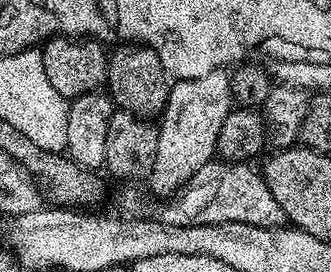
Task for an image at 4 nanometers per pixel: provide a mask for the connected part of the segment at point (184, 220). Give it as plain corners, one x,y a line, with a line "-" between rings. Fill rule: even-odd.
213,159
202,167
188,181
188,184
175,194
174,199
163,202
158,213
162,223
174,223
178,227
191,225
213,225
214,223
250,223
251,225
270,225
280,227
286,218
282,207
270,195
263,176
252,170
248,163
229,163

